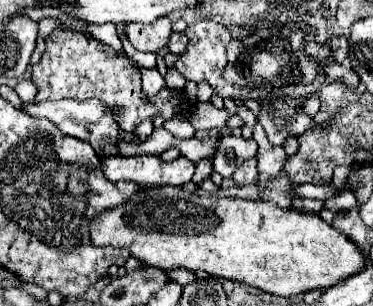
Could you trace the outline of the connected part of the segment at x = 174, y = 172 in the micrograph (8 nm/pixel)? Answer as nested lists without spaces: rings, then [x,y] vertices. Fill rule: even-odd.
[[[133,155],[133,157],[101,157],[101,171],[111,181],[133,181],[137,185],[183,185],[189,183],[195,173],[195,163],[191,163],[185,157],[179,157],[175,161],[161,161],[157,155]]]

